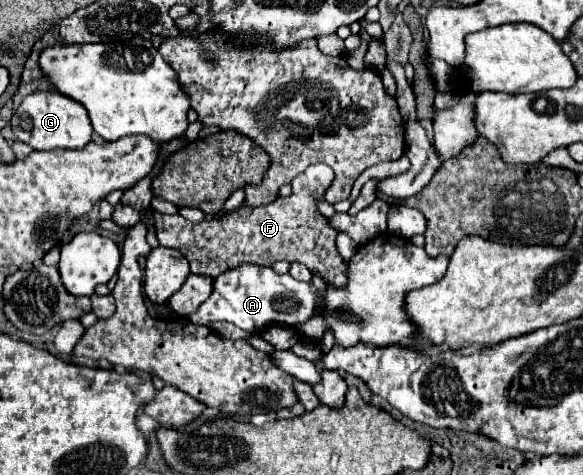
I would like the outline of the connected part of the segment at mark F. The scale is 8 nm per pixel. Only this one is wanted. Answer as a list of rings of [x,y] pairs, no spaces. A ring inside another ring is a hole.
[[[311,164],[303,174],[299,174],[293,180],[293,194],[289,198],[277,198],[275,202],[271,202],[267,206],[257,206],[257,208],[241,206],[241,208],[227,212],[219,220],[207,218],[199,224],[187,222],[179,214],[165,216],[165,214],[155,212],[155,228],[157,228],[159,244],[165,248],[179,250],[189,260],[193,274],[205,274],[205,276],[217,278],[221,272],[225,272],[233,266],[239,266],[243,262],[273,266],[277,260],[287,260],[289,264],[291,262],[305,264],[311,272],[317,272],[331,286],[343,286],[347,282],[347,262],[339,256],[339,252],[335,248],[337,232],[329,226],[327,218],[323,218],[319,214],[317,204],[315,204],[315,198],[321,198],[325,194],[325,190],[331,186],[331,180],[333,180],[333,170],[327,164]]]

